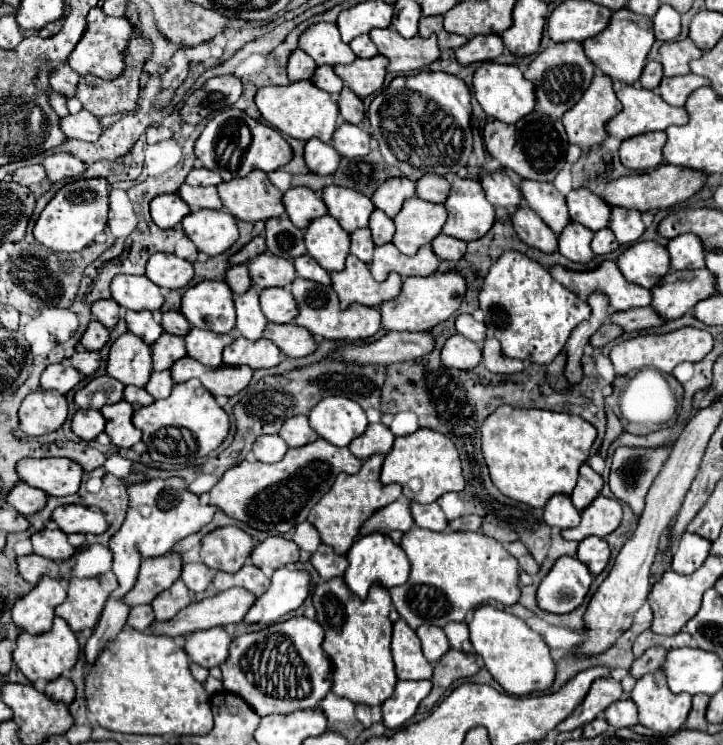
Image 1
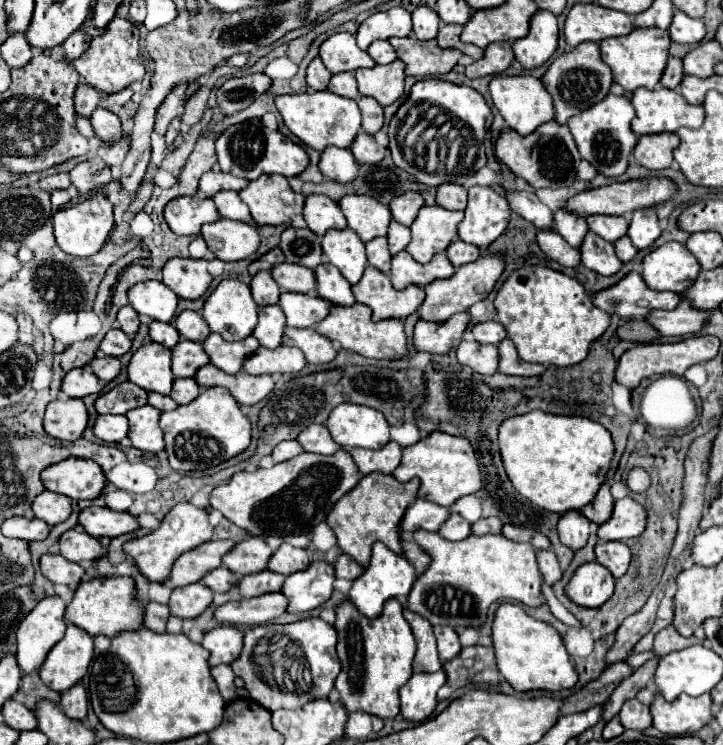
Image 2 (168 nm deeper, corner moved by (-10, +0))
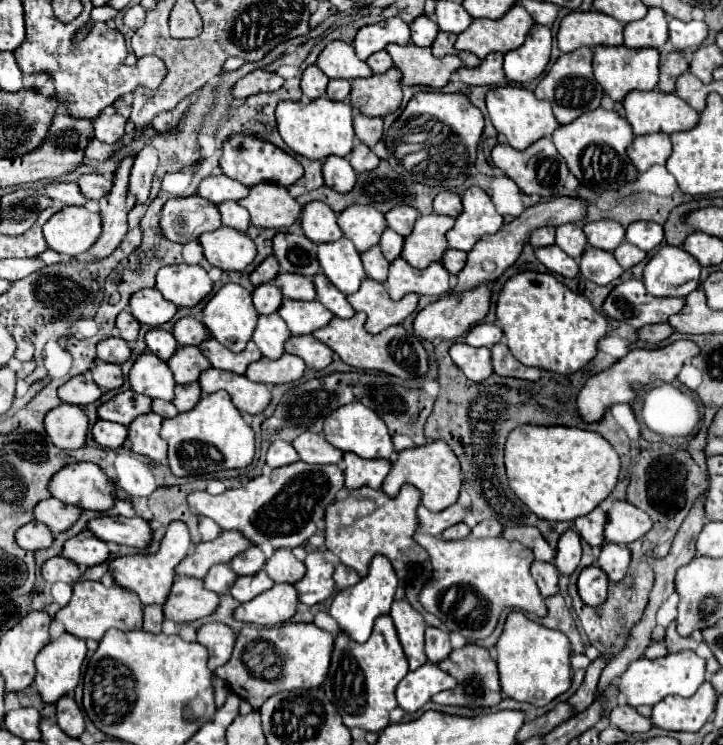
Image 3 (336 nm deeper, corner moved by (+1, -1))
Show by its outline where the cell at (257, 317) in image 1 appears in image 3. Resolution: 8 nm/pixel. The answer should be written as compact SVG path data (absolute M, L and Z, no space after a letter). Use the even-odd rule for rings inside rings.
M269 314L269 316L259 316L253 342L261 348L263 356L277 360L285 354L285 342L291 338L289 328L285 326L283 318L279 314Z

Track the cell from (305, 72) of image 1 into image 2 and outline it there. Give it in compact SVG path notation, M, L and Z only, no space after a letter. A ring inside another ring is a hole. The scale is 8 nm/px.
M314 57L312 63L308 65L308 71L306 71L306 83L308 83L308 87L312 91L322 91L322 89L326 89L330 77L332 77L332 73L324 67L322 59Z

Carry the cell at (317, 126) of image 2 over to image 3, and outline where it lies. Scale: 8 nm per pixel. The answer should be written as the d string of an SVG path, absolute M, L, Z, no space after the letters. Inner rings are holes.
M317 98L309 102L307 106L301 102L281 102L277 106L277 130L285 144L299 156L305 156L309 160L325 160L331 154L335 156L347 156L355 146L355 130L353 130L353 108L345 102L333 102L329 98Z

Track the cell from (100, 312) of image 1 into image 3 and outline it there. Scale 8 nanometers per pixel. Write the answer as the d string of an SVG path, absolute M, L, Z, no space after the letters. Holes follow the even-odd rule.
M123 310L117 318L117 328L119 328L119 336L127 342L135 342L137 334L139 334L139 322L133 318L133 314L129 310Z

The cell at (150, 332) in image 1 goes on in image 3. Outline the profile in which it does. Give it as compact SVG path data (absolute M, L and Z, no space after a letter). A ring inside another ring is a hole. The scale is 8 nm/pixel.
M161 328L149 330L147 336L145 336L145 342L147 342L149 352L153 352L155 356L159 356L159 358L165 360L165 362L167 362L167 360L175 354L175 350L179 348L179 344L177 344L177 340L173 338L173 334L171 334L171 332L165 332L165 330L161 330Z

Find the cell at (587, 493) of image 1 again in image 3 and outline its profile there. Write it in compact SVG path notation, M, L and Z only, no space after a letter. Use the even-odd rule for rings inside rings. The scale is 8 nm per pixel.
M595 508L591 514L587 516L581 516L575 520L575 526L581 534L581 538L593 546L593 548L601 548L603 542L605 542L605 536L603 536L603 528L605 528L605 514L601 512L601 508Z

